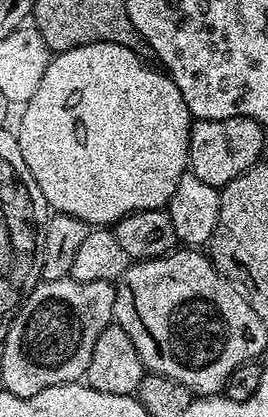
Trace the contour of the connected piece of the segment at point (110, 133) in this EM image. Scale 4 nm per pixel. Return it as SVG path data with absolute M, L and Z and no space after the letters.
M95 43L82 45L69 51L53 54L48 60L46 73L42 73L42 81L38 81L38 89L34 89L34 97L23 104L24 116L20 119L18 138L22 149L22 161L26 161L26 169L30 169L34 181L38 181L38 189L42 189L42 197L48 202L53 212L70 217L78 217L83 223L96 229L104 229L115 225L118 220L126 218L135 211L146 209L167 208L174 189L178 189L178 181L189 170L188 162L188 133L192 129L193 118L188 114L186 101L182 101L182 93L178 93L178 85L163 70L155 66L147 67L145 60L136 55L126 45L113 43Z

